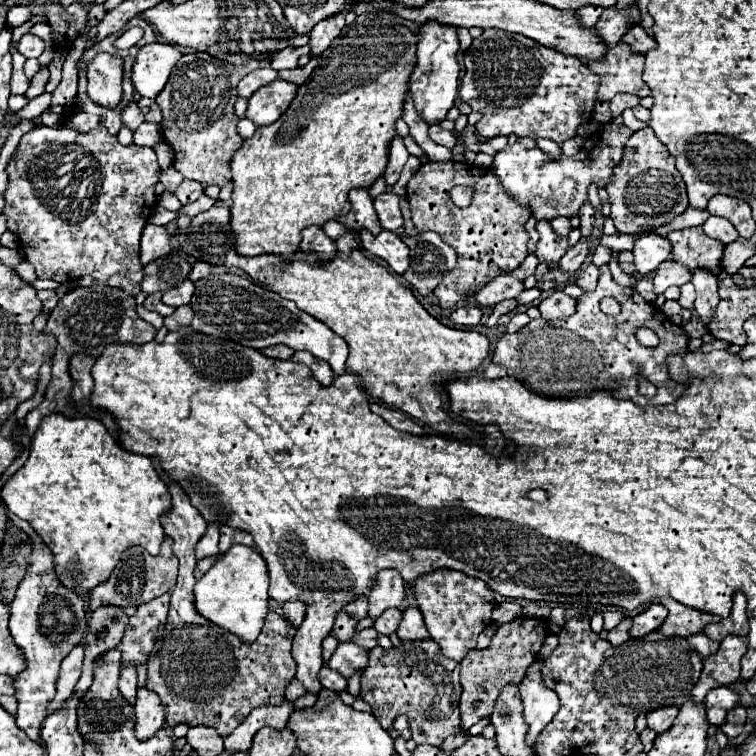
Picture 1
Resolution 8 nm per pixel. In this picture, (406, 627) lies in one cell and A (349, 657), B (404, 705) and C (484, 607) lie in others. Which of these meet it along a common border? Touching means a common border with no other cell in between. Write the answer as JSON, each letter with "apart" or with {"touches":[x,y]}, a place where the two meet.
{"A":"apart","B":{"touches":[414,639]},"C":{"touches":[424,621]}}

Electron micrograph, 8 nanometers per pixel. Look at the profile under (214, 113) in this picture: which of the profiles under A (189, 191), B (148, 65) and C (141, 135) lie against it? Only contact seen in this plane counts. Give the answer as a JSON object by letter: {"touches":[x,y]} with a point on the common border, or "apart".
{"A":{"touches":[195,180]},"B":{"touches":[168,77]},"C":{"touches":[160,131]}}

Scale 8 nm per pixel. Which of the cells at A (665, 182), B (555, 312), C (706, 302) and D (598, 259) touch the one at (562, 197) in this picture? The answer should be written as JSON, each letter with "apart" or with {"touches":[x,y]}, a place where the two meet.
{"A":{"touches":[618,162]},"B":"apart","C":"apart","D":"apart"}

